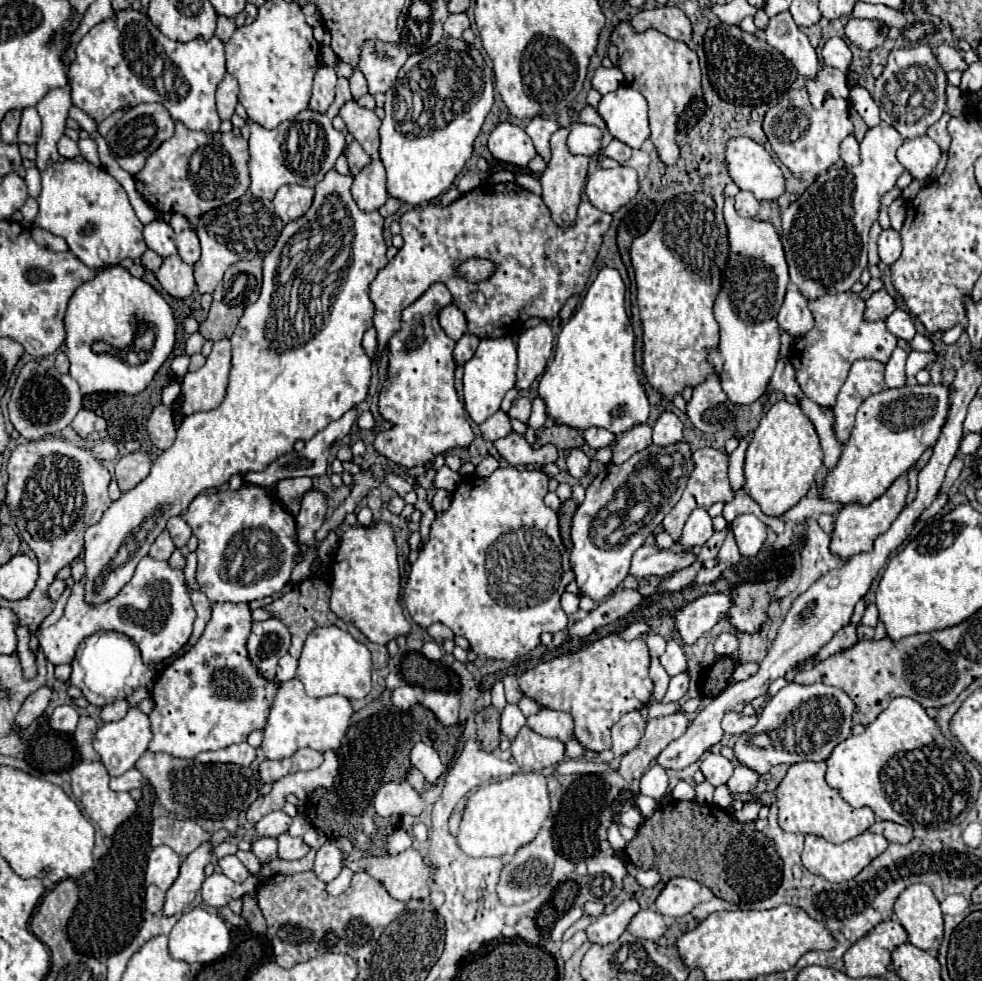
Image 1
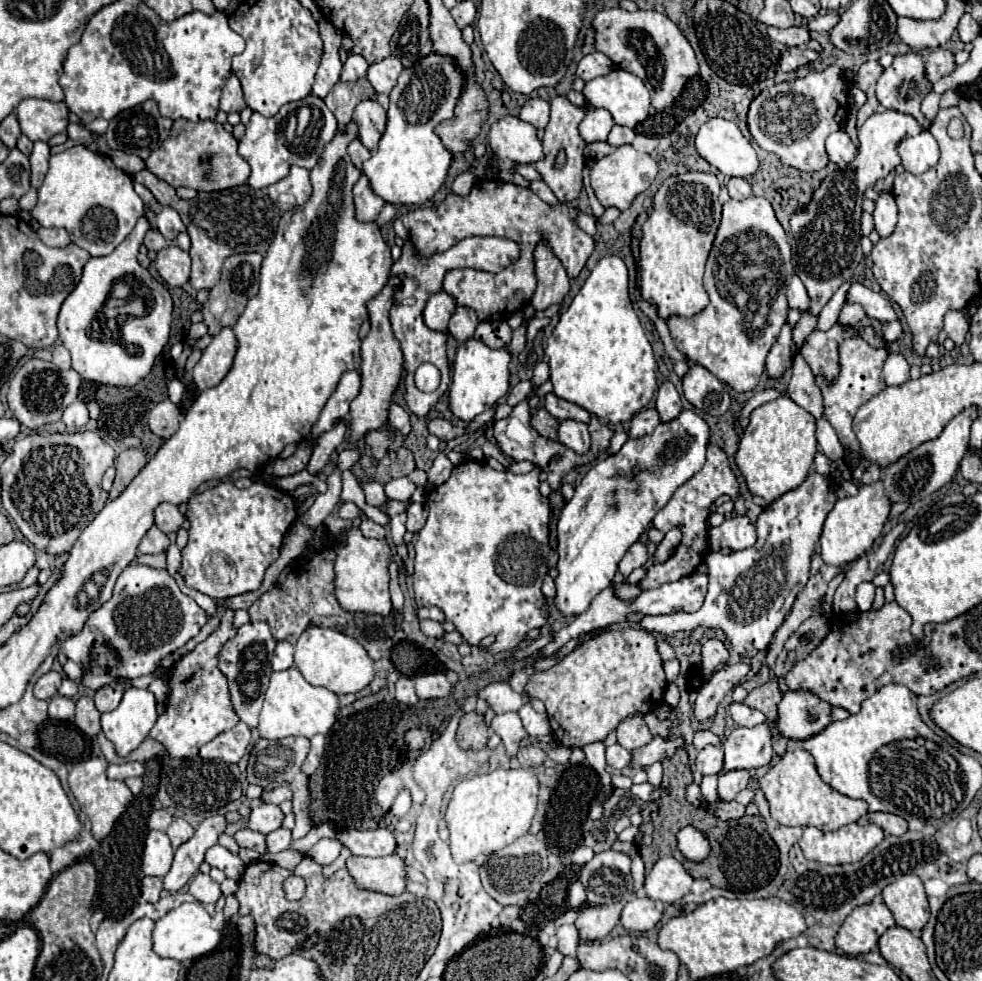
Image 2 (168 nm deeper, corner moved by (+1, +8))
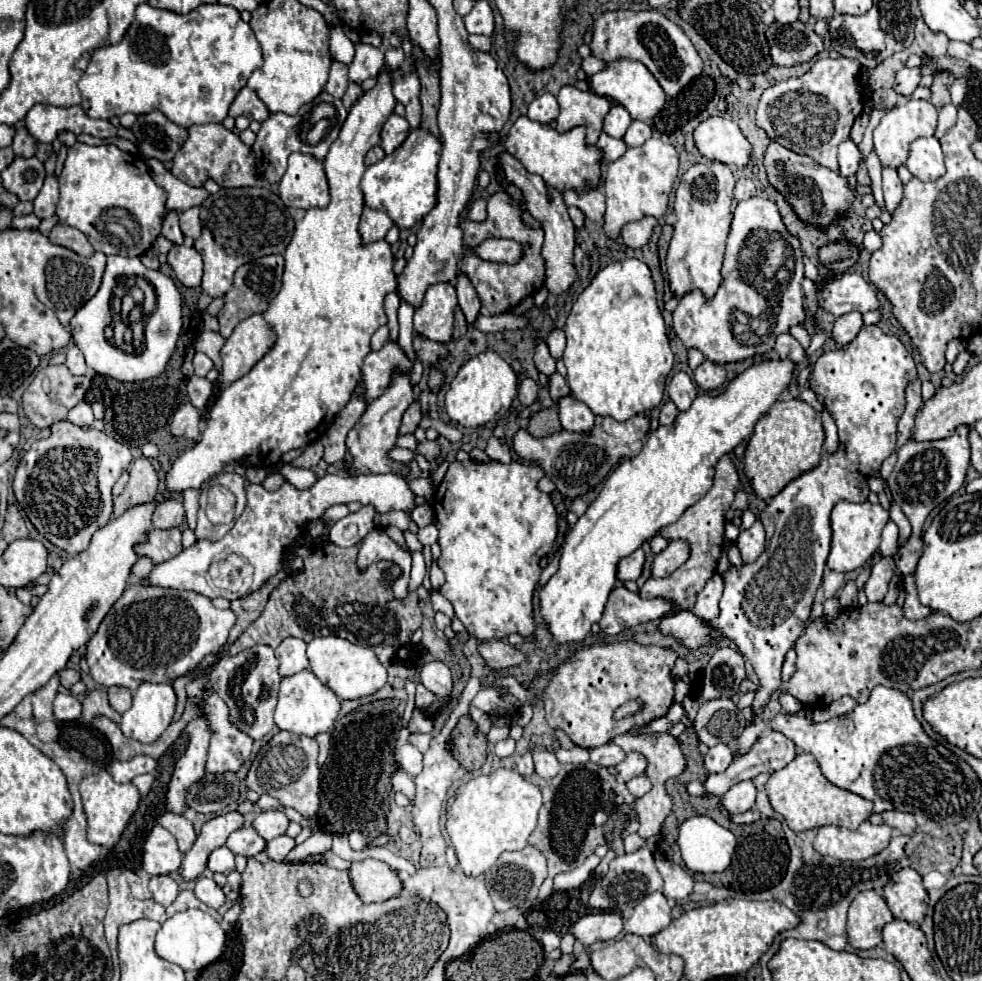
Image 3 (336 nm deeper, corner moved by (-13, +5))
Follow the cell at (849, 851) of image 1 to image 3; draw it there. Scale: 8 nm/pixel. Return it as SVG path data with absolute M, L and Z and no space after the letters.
M868 820L858 830L840 826L822 826L814 840L814 848L822 856L832 856L841 862L858 862L872 858L892 840L894 830L890 826L874 826Z

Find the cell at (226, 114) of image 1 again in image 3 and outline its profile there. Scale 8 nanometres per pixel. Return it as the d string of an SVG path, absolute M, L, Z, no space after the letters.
M244 86L244 88L238 92L238 96L236 96L236 100L232 102L228 114L230 114L232 118L236 118L236 116L246 116L248 120L258 120L258 122L264 122L264 120L270 116L270 112L268 112L268 108L264 106L264 102L262 102L262 100L256 96L256 92L250 90L248 86Z

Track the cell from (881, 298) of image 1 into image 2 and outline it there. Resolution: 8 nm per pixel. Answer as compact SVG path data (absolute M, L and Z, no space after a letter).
M846 303L844 307L842 307L842 311L840 311L840 317L838 317L838 321L842 323L842 325L846 325L846 327L854 327L856 323L860 323L864 319L864 311L862 311L862 307L858 307L856 303Z

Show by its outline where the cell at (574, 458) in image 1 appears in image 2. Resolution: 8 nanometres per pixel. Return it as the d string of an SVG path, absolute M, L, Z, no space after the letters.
M564 419L558 425L558 441L576 453L586 453L590 449L590 433L586 423L578 423L574 419Z

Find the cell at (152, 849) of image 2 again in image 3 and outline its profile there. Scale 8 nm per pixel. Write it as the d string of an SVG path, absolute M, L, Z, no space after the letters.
M154 826L144 842L142 868L150 876L176 874L182 866L182 852L176 846L176 838L162 826Z

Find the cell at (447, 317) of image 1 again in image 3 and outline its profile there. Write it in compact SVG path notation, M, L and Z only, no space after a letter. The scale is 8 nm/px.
M434 284L428 288L424 302L414 312L414 330L436 342L450 342L454 328L454 310L458 306L452 284Z

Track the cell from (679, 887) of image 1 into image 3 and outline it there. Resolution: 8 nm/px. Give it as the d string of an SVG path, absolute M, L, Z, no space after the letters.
M656 856L656 868L664 880L662 892L668 900L680 902L680 900L686 900L694 892L694 878L682 866L668 862L662 856L660 858Z

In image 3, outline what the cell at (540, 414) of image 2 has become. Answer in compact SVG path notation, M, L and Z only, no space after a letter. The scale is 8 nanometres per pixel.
M554 410L536 412L530 418L530 424L528 424L528 432L536 438L544 438L544 436L556 434L560 430L562 430L562 426L560 426L560 420L558 420L558 412L554 412Z

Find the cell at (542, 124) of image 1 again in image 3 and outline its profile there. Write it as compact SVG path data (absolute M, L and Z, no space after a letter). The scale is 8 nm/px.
M542 94L528 106L528 118L542 124L552 124L558 118L558 114L560 106L552 94Z

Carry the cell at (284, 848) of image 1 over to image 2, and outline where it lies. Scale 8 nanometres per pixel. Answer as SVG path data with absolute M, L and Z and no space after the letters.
M280 827L280 829L276 829L276 831L266 835L266 849L268 849L268 853L280 853L280 851L288 849L290 843L292 843L292 835L284 827Z

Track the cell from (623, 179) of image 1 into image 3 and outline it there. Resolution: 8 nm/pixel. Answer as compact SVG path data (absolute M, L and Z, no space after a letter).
M652 136L638 148L628 148L624 156L606 166L604 194L606 194L606 214L604 232L610 238L620 234L622 224L640 220L644 216L660 218L668 208L668 194L678 176L678 154L676 148L664 142L660 136Z

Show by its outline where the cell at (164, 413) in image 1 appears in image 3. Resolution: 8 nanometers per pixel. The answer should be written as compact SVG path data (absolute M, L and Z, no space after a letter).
M182 404L170 420L170 432L174 436L198 440L201 437L199 429L201 419L201 413L192 404Z

